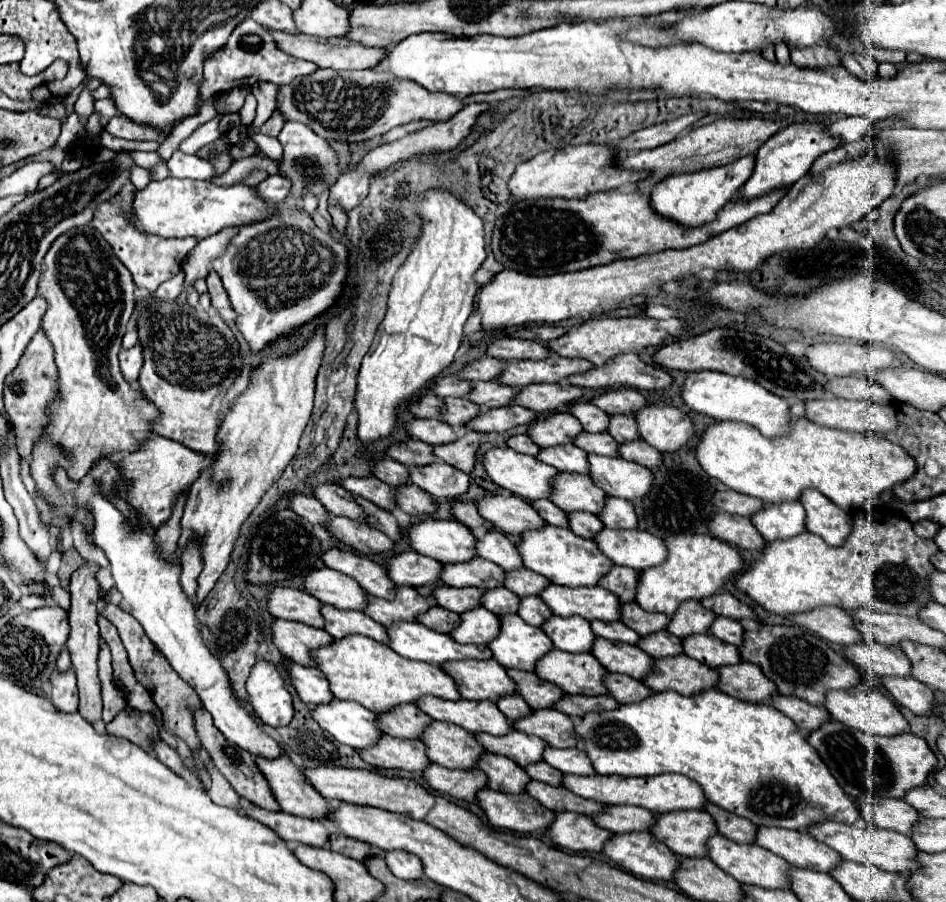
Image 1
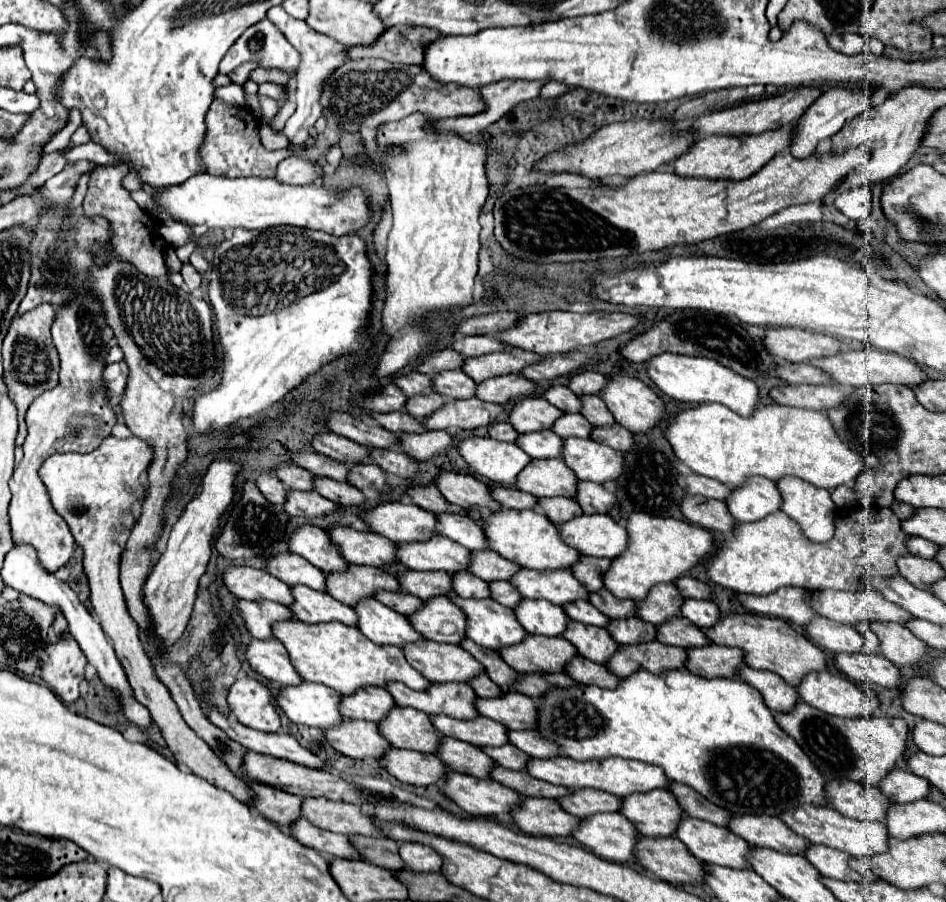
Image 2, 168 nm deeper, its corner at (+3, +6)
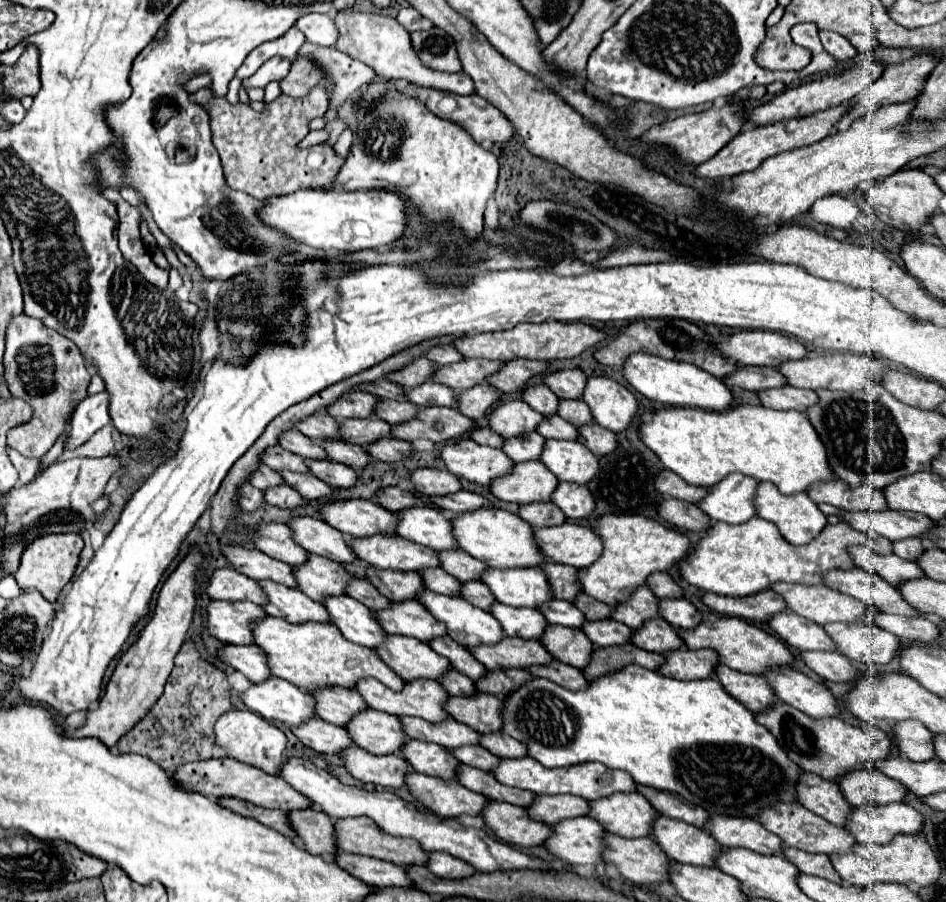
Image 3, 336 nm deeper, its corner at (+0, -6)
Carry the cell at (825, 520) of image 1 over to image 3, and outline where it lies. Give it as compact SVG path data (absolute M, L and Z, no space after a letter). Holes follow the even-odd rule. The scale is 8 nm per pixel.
M760 482L758 492L756 492L756 506L758 506L758 516L768 522L774 522L778 526L778 530L782 532L782 536L794 546L810 544L812 538L816 538L824 530L824 526L828 524L826 516L810 500L808 494L784 496L784 494L780 494L780 490L776 486L772 486L772 482Z

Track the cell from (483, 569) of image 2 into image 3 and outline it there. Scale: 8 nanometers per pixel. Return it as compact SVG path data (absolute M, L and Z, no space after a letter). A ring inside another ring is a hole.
M456 550L456 552L440 552L440 560L444 562L444 570L448 574L452 574L454 578L458 578L460 582L470 582L470 580L480 580L484 570L488 566L484 566L484 562L472 558L470 554Z

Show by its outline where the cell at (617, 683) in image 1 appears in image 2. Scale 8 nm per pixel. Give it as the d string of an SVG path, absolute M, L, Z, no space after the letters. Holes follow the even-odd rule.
M573 656L573 660L565 666L565 674L579 684L595 684L599 688L615 688L619 684L619 678L605 670L603 664L585 660L583 656Z

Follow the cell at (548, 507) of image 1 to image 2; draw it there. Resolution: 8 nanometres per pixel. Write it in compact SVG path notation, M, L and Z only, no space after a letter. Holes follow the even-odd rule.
M487 484L491 490L493 500L497 500L501 506L505 508L513 508L513 510L523 510L523 508L535 508L537 506L537 498L533 498L531 494L525 494L517 488L505 488L505 486L497 486L497 484Z

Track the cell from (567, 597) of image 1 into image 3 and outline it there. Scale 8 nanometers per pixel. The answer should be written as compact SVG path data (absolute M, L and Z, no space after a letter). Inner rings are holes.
M488 568L482 582L492 590L498 602L520 608L540 608L554 600L552 586L544 570L492 570Z

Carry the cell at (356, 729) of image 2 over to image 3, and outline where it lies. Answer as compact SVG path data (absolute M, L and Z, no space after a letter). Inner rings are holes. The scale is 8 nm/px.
M324 720L308 722L308 726L296 728L292 732L302 740L304 746L326 756L342 756L344 750L352 748L354 744L346 728L328 724Z

